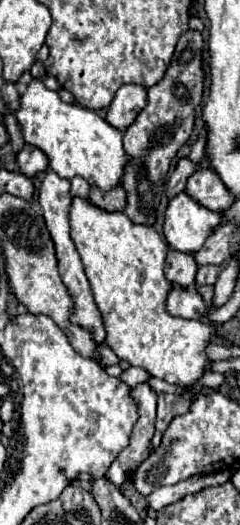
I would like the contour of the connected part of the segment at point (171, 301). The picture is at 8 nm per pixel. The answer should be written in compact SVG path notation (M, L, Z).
M176 285L168 297L168 311L176 317L184 319L202 319L206 315L208 305L196 287L180 287Z

